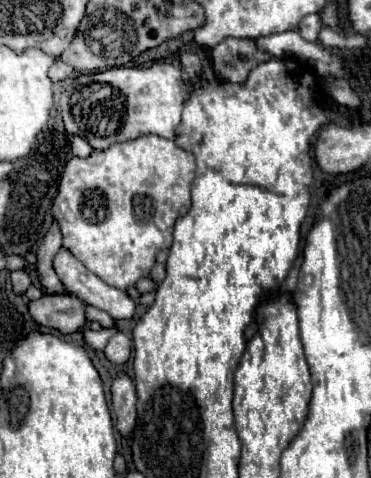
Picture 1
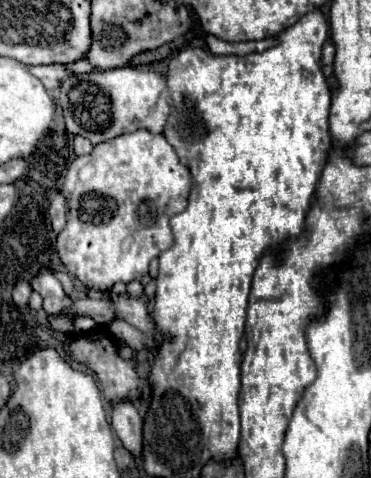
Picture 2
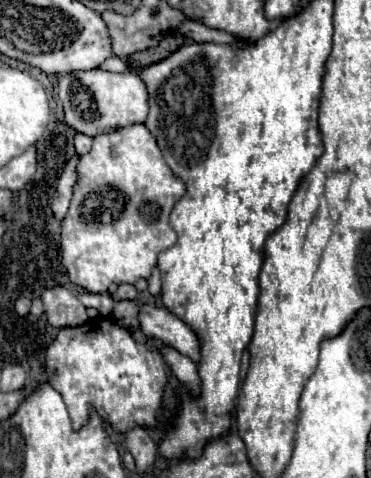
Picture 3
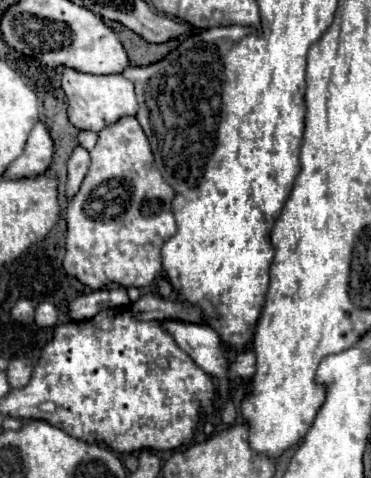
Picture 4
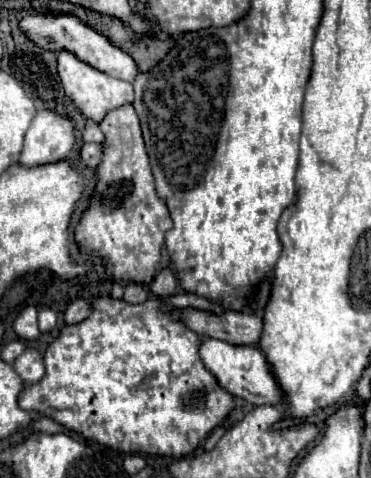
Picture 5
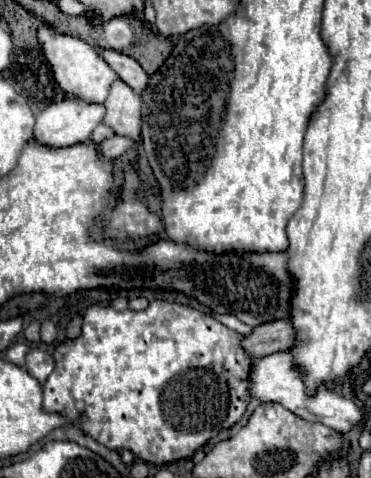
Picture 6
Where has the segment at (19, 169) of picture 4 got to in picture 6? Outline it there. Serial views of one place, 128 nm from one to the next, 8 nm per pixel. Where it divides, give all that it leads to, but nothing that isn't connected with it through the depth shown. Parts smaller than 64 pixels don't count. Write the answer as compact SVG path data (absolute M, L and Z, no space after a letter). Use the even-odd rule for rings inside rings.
M78 98L50 104L36 116L32 140L50 148L82 144L102 122L104 112L102 104L86 104Z

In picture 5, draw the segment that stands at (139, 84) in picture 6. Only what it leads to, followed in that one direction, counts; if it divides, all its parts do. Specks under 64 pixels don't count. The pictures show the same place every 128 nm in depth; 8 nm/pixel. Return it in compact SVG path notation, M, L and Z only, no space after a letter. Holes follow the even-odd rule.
M40 10L40 12L32 12L32 14L24 16L18 22L18 28L38 48L48 50L48 52L62 52L62 50L66 50L66 52L74 54L78 60L86 62L88 66L92 66L92 68L96 68L96 70L100 70L100 72L104 72L108 76L132 82L136 78L136 74L138 74L136 62L124 50L112 46L112 42L106 36L96 32L92 26L84 24L78 16L54 14L52 10Z

